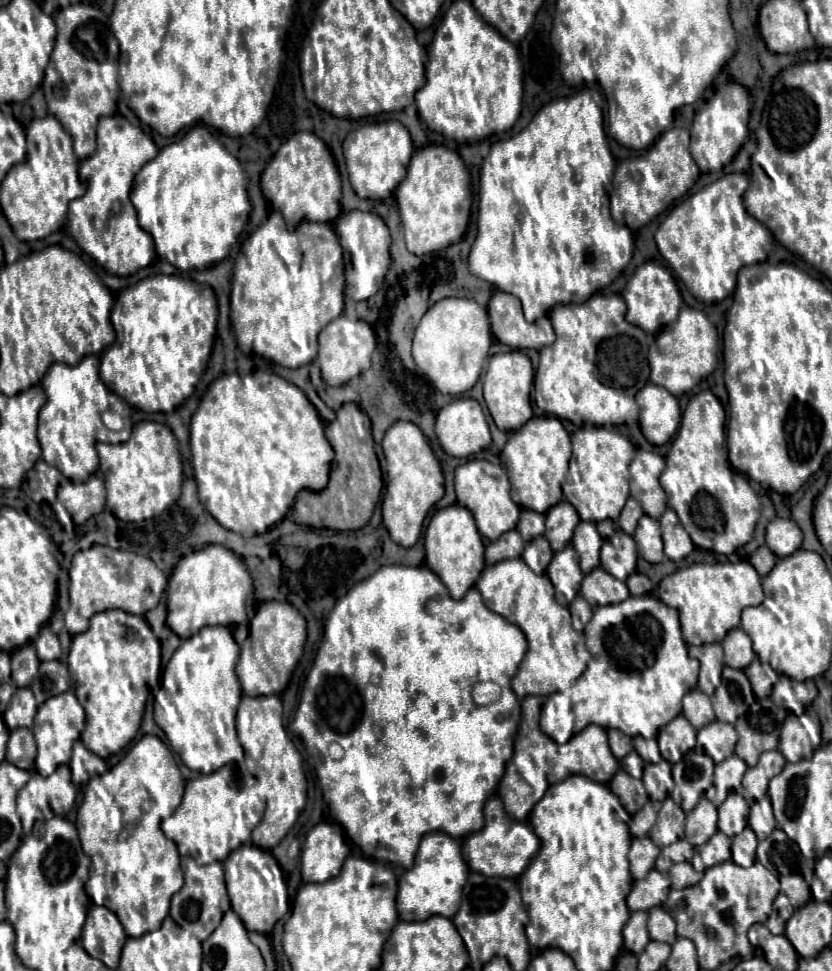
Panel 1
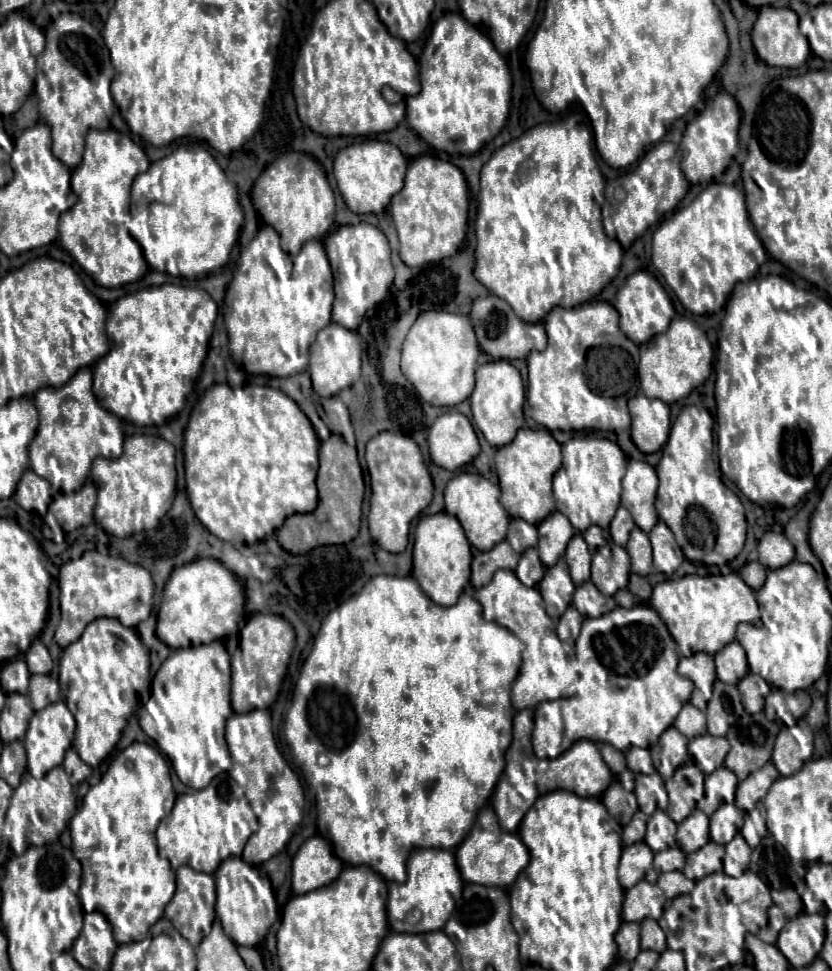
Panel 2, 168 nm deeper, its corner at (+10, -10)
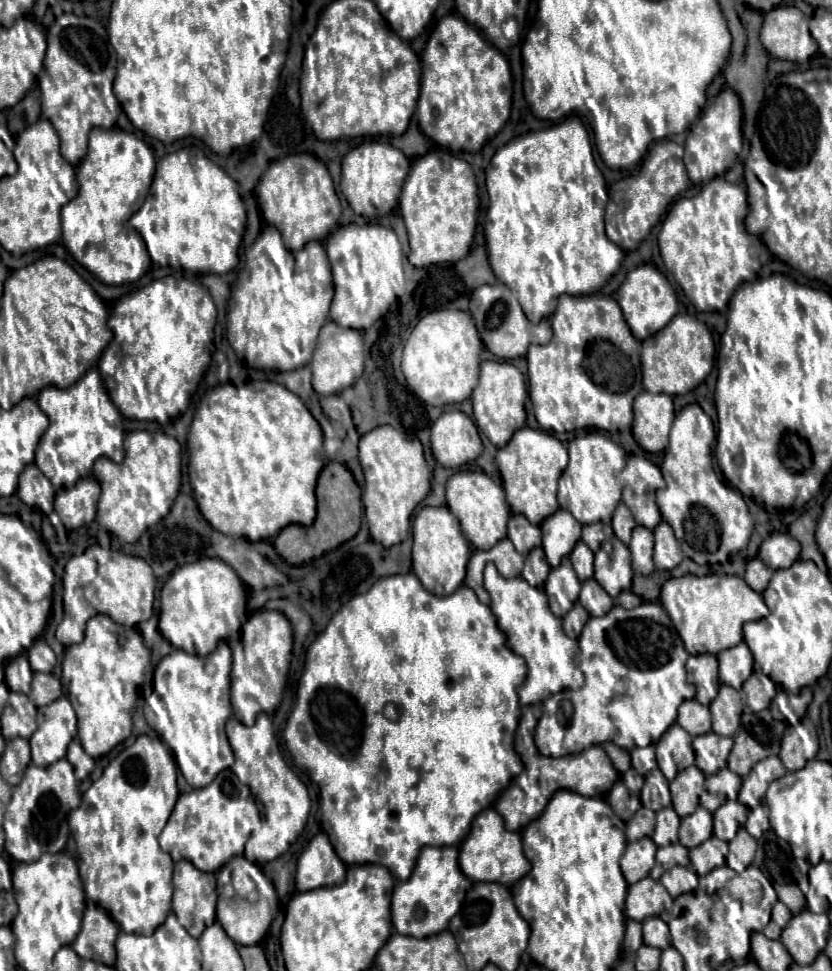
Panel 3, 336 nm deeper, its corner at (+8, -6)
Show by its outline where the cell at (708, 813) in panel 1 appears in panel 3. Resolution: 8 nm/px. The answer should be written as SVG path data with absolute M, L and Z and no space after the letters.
M697 807L695 813L687 815L681 819L681 827L679 827L679 841L691 849L691 847L697 847L699 843L707 841L713 831L711 831L711 823L713 823L713 817L711 813L705 809L705 807Z

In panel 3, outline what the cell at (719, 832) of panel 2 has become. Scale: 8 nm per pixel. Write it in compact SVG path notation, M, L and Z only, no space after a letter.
M727 801L713 813L713 833L723 841L731 841L737 829L745 823L749 809L739 801Z

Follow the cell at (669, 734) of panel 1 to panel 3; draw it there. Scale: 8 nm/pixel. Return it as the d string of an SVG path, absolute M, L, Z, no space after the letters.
M673 723L663 733L663 737L659 739L659 743L655 745L657 747L659 769L663 771L663 775L669 781L677 775L677 771L681 771L683 767L693 765L695 755L693 755L691 741L693 741L693 737L683 727L679 727L677 723Z

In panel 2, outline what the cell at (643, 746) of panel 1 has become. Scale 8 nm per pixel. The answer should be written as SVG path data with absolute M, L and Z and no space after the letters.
M629 749L625 753L627 757L627 767L633 771L633 773L653 773L655 767L651 763L651 755L649 755L649 749Z

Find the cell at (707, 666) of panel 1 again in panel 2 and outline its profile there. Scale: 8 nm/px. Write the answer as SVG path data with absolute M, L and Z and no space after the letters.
M697 653L691 657L681 657L679 661L679 669L677 669L683 677L691 679L695 685L695 691L691 695L691 703L705 711L707 701L711 699L711 689L715 683L715 665L713 665L713 657L707 653Z

